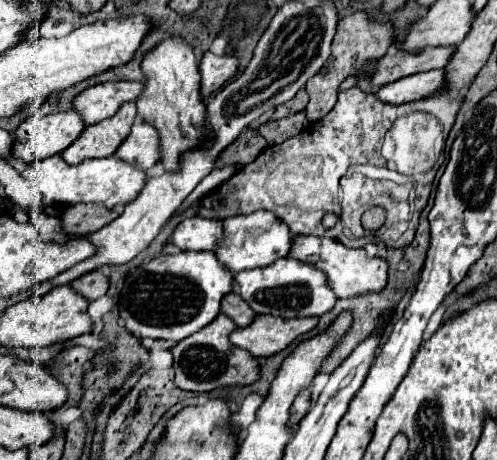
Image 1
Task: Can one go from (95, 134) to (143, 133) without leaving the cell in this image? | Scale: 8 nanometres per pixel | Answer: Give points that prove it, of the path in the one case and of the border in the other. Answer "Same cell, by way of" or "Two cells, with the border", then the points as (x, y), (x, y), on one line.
Two cells, with the border (115, 156), (117, 150), (121, 148), (122, 143), (130, 136), (131, 128), (133, 127), (134, 123)

